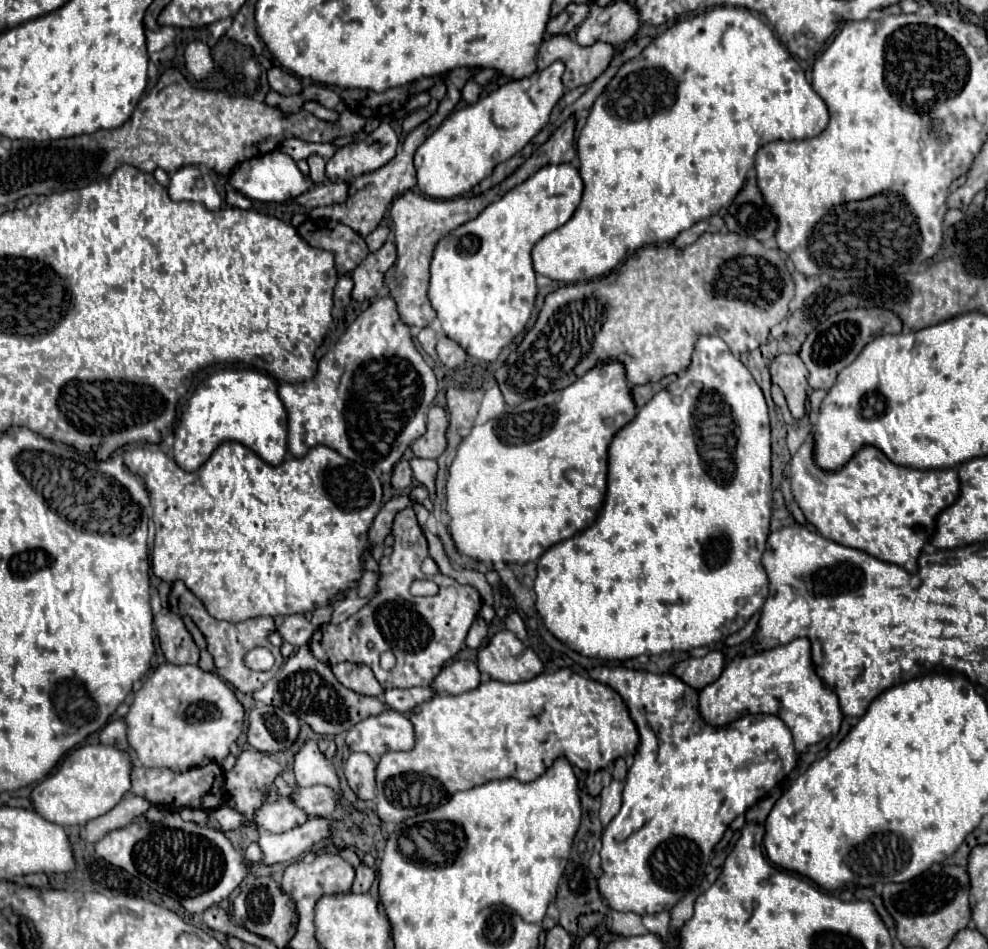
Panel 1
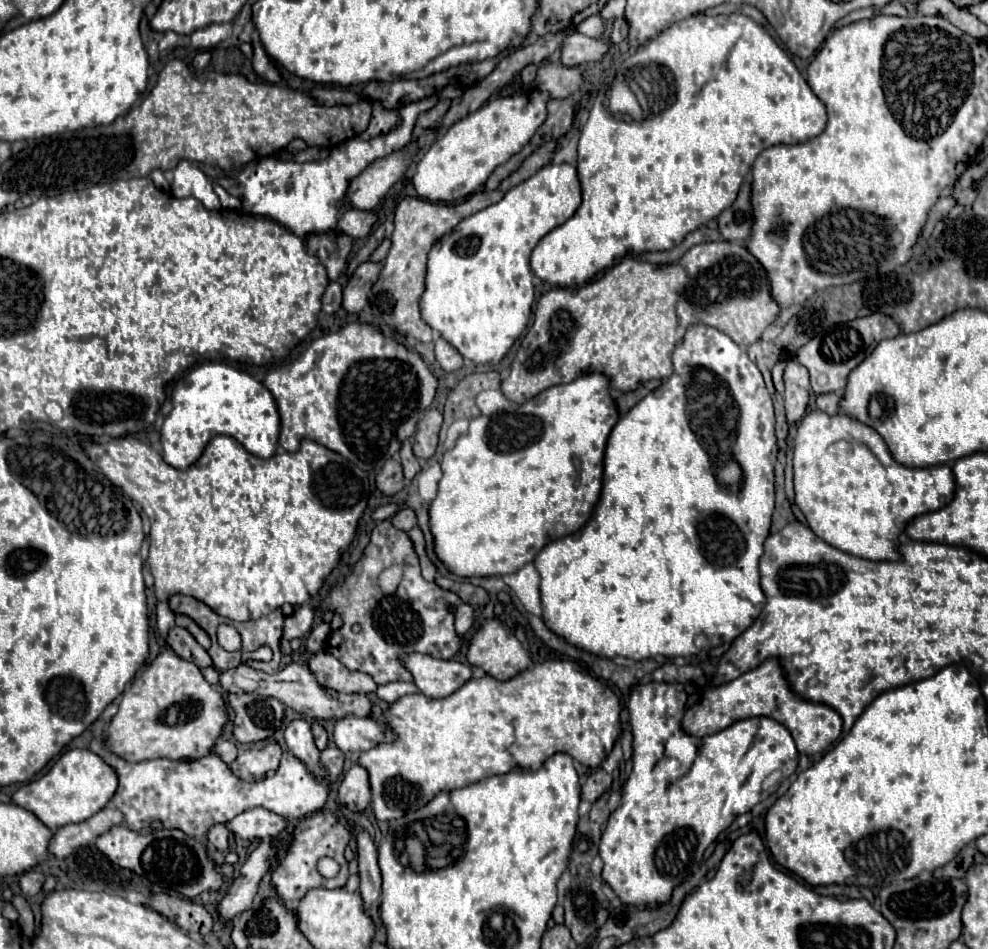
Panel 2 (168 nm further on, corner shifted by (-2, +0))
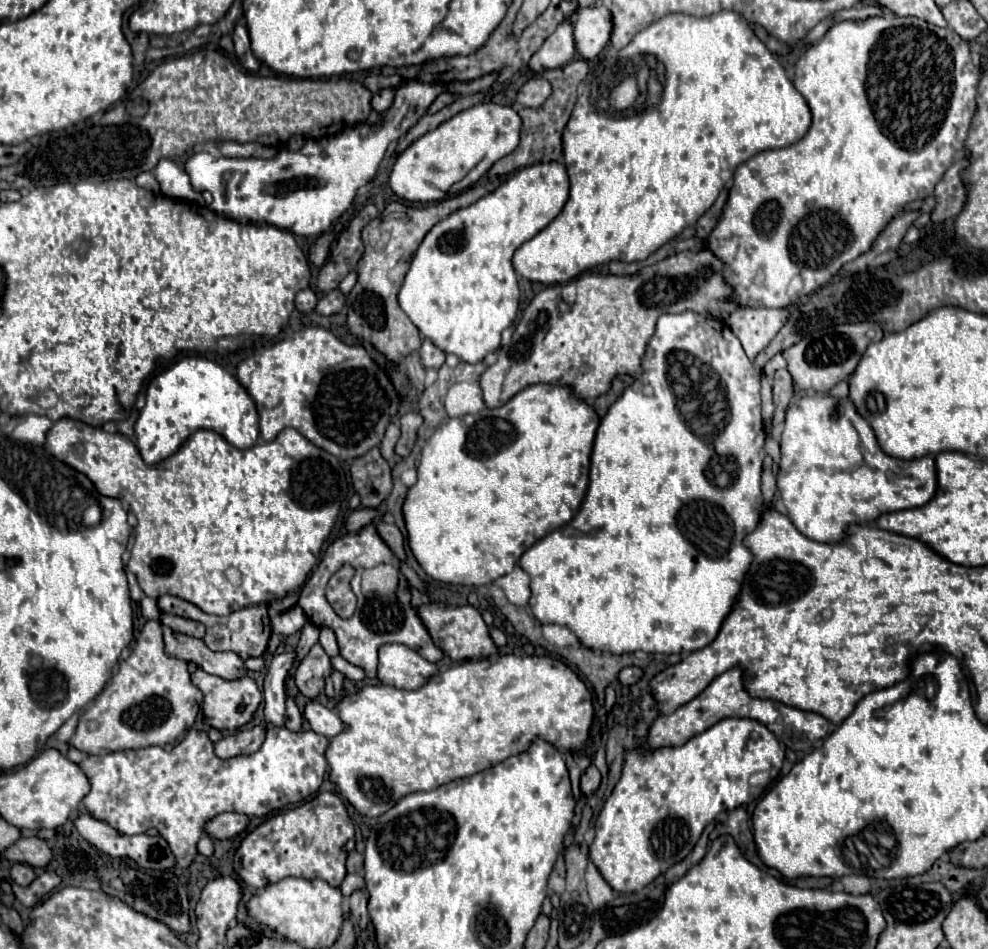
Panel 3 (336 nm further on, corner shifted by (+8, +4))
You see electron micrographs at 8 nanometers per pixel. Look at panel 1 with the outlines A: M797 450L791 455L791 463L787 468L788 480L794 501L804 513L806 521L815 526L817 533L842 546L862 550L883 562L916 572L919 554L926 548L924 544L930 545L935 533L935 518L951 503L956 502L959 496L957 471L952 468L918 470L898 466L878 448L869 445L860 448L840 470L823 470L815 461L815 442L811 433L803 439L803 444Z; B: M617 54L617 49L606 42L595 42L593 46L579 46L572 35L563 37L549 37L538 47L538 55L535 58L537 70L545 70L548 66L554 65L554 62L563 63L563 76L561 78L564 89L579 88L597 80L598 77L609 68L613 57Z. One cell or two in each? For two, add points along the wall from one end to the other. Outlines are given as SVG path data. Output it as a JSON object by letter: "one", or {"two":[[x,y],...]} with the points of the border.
{"A":"one","B":"one"}

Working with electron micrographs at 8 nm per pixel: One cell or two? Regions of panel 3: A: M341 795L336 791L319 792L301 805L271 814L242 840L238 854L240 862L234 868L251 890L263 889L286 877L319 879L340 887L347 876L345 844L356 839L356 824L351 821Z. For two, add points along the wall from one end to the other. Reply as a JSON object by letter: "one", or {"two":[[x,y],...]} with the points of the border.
{"A":"one"}

